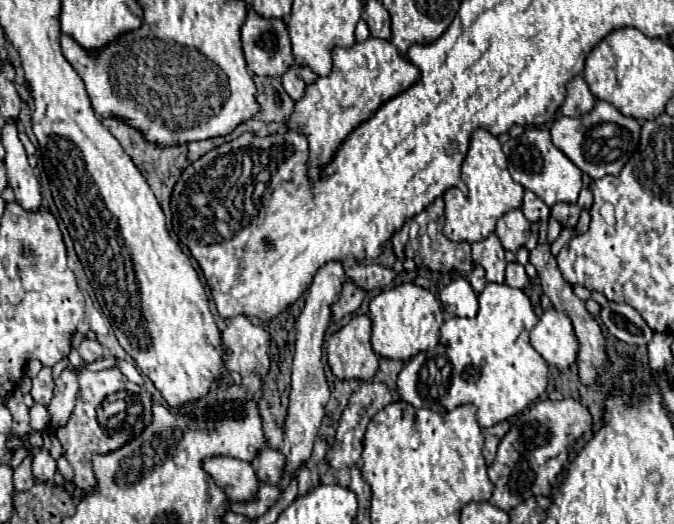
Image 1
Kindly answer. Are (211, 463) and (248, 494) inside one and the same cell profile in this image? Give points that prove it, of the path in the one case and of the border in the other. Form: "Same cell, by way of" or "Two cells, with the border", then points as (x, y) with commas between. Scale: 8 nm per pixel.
Same cell, by way of (232, 475)

